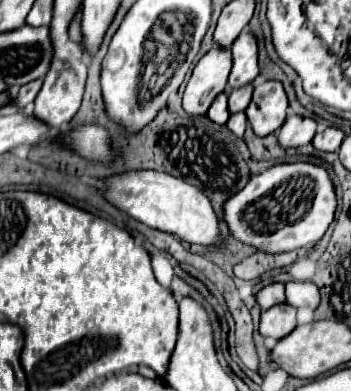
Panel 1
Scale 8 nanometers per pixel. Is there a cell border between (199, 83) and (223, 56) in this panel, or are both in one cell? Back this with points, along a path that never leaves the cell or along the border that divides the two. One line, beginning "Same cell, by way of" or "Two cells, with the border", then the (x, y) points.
Same cell, by way of (210, 72)

